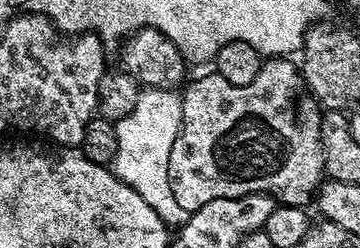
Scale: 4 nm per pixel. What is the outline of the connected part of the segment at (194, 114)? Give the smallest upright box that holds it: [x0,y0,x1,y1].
[168,58,326,214]

